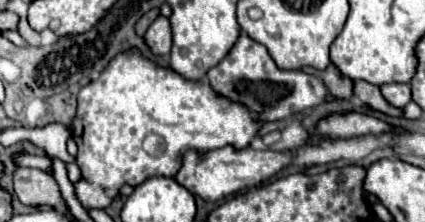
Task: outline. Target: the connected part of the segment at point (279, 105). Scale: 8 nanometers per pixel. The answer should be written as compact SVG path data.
M240 32L240 38L226 54L226 58L214 68L210 68L206 76L216 94L244 102L250 110L258 112L264 122L282 120L294 112L318 106L328 94L326 86L316 76L304 74L300 70L280 70L270 58L268 50L262 44L254 42L246 32Z

